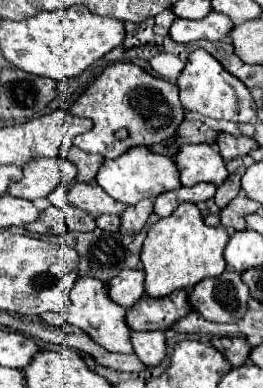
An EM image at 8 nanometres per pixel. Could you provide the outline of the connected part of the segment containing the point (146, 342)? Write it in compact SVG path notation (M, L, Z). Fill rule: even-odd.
M148 331L148 333L134 333L132 335L134 353L146 365L160 365L166 359L166 339L162 331Z

